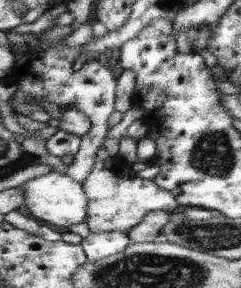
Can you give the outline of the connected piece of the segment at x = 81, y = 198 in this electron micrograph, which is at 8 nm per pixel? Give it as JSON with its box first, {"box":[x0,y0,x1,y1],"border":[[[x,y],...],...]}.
{"box":[19,171,89,229],"border":[[[54,171],[24,182],[19,187],[24,195],[24,210],[32,218],[66,229],[72,225],[84,224],[86,221],[89,197],[84,186],[72,177]]]}

